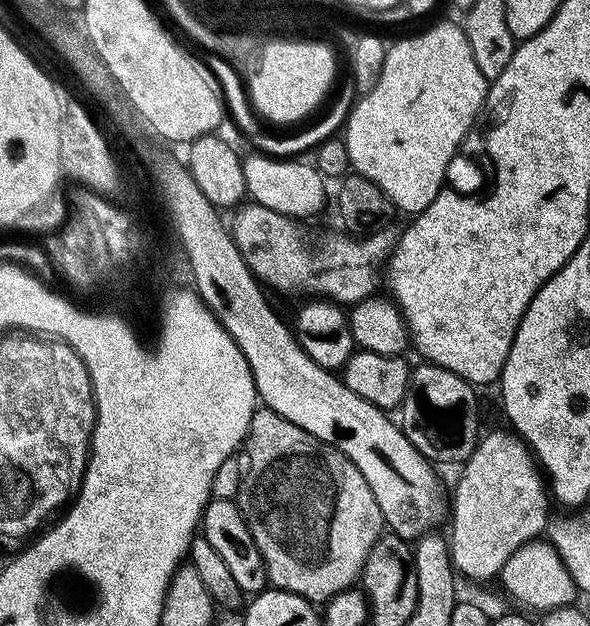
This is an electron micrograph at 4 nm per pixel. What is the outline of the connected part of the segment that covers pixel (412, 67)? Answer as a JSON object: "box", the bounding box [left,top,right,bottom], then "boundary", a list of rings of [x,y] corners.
{"box":[342,22,489,212],"boundary":[[[458,22],[439,23],[420,35],[392,42],[381,65],[381,77],[377,77],[373,89],[358,96],[347,117],[342,138],[349,149],[351,171],[379,186],[400,212],[423,211],[433,197],[444,190],[445,169],[449,161],[460,154],[463,140],[476,126],[487,99],[488,86],[489,81],[478,68],[464,28]]]}

